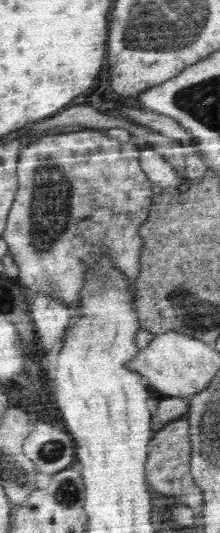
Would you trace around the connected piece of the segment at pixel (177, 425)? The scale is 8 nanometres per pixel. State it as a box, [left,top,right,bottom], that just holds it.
[147,417,204,510]

